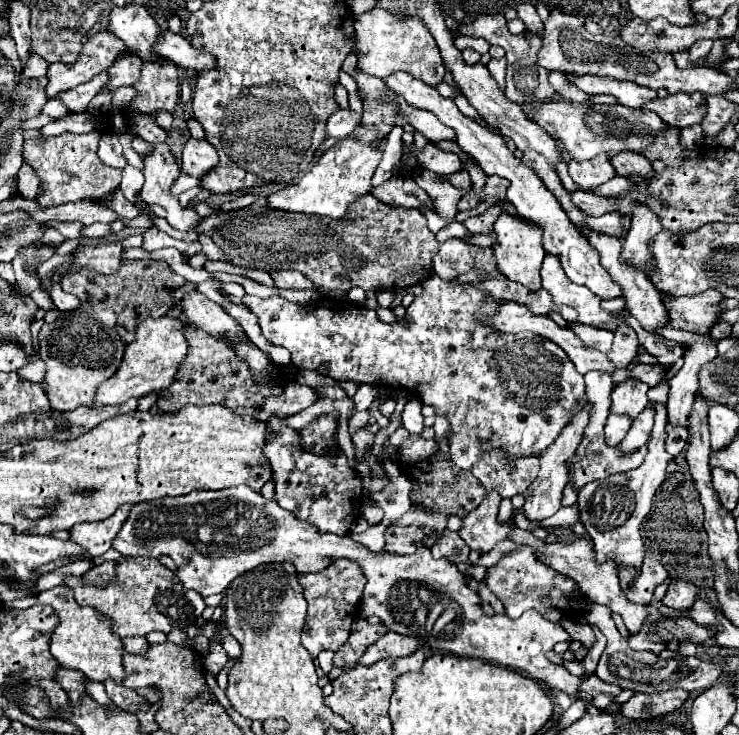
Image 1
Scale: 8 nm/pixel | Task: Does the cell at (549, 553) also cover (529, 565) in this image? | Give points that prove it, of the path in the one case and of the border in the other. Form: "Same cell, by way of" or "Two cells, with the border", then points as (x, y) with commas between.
Two cells, with the border (519, 546), (531, 547), (534, 550), (534, 555), (537, 555), (539, 560), (542, 560), (554, 571), (570, 576), (570, 579), (573, 579), (576, 583)

